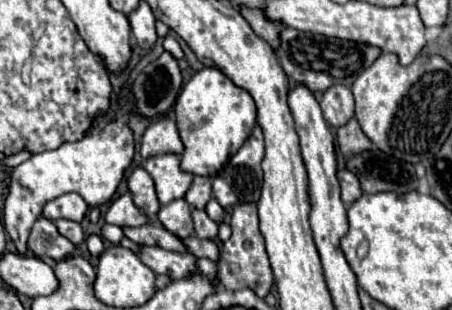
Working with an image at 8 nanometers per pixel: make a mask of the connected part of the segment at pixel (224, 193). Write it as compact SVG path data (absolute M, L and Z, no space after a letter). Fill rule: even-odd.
M213 177L213 195L221 207L231 207L237 203L235 193L231 191L231 187L225 183L223 177Z

